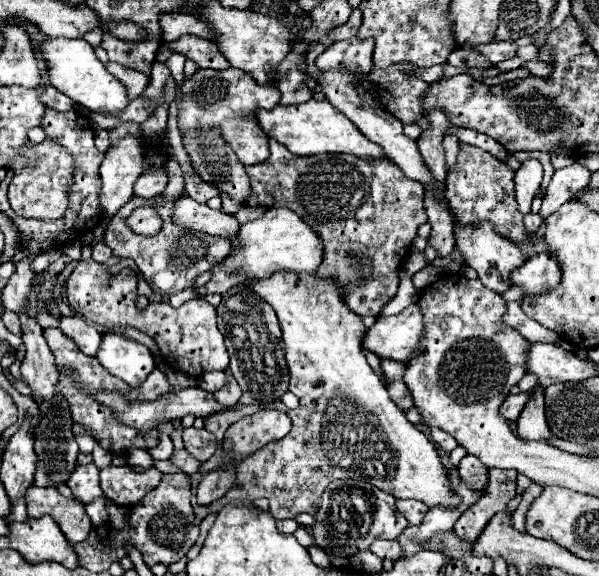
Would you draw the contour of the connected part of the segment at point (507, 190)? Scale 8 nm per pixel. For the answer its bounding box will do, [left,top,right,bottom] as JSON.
[446,144,528,244]

